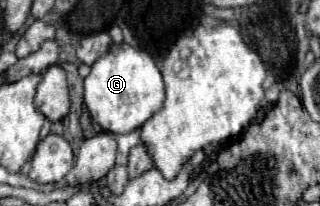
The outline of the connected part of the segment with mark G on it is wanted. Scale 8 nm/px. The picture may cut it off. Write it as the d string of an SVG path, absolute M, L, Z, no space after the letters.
M112 45L84 79L84 103L106 133L122 135L140 129L164 103L164 81L152 55L130 45Z

